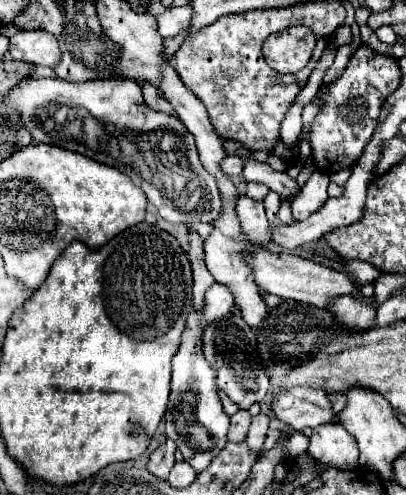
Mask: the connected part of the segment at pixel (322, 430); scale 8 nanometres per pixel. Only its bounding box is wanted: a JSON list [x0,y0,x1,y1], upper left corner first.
[309,425,359,469]

